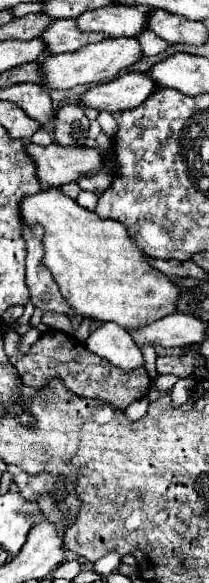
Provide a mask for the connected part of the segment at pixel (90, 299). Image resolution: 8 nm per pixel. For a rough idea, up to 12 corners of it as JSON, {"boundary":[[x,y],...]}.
{"boundary":[[49,188],[21,200],[75,314],[129,330],[183,290],[121,222]]}

